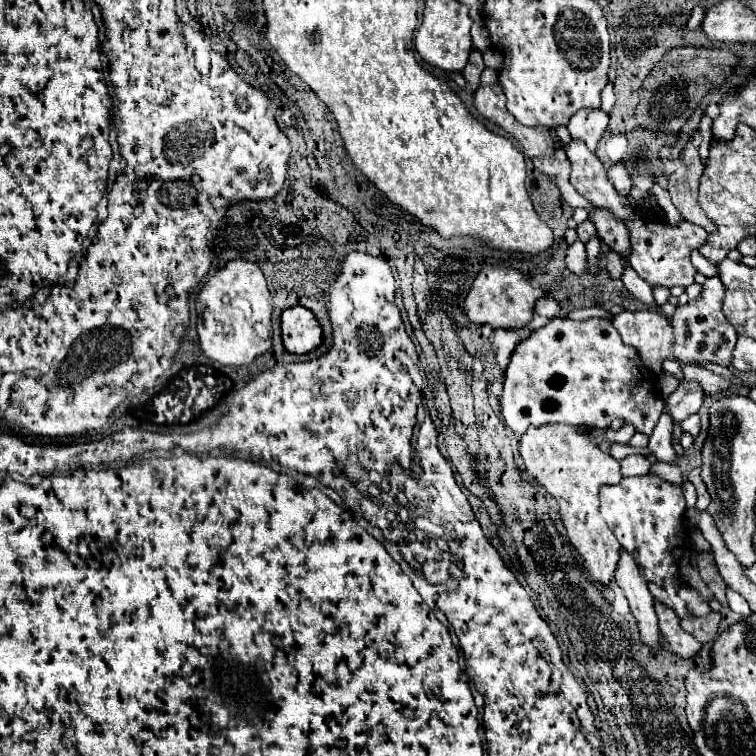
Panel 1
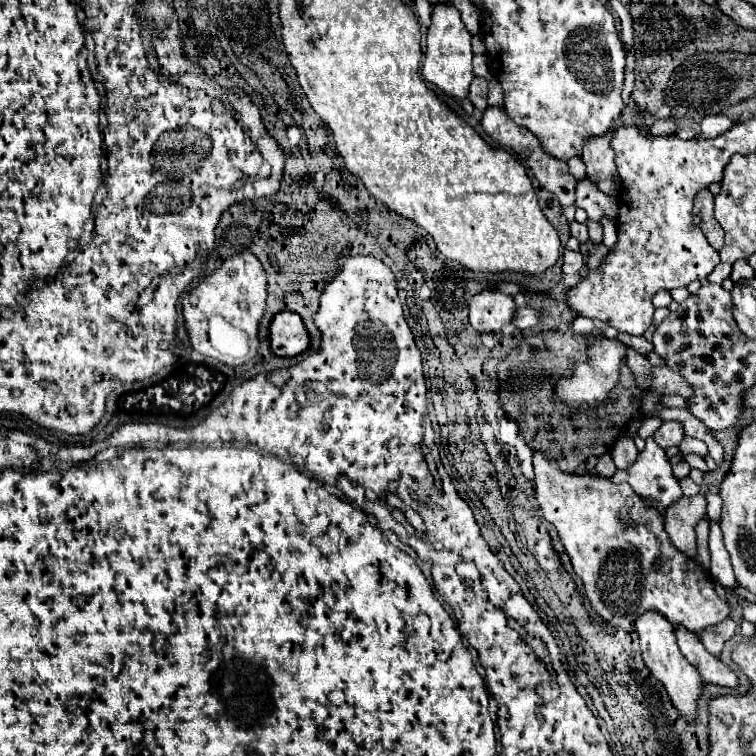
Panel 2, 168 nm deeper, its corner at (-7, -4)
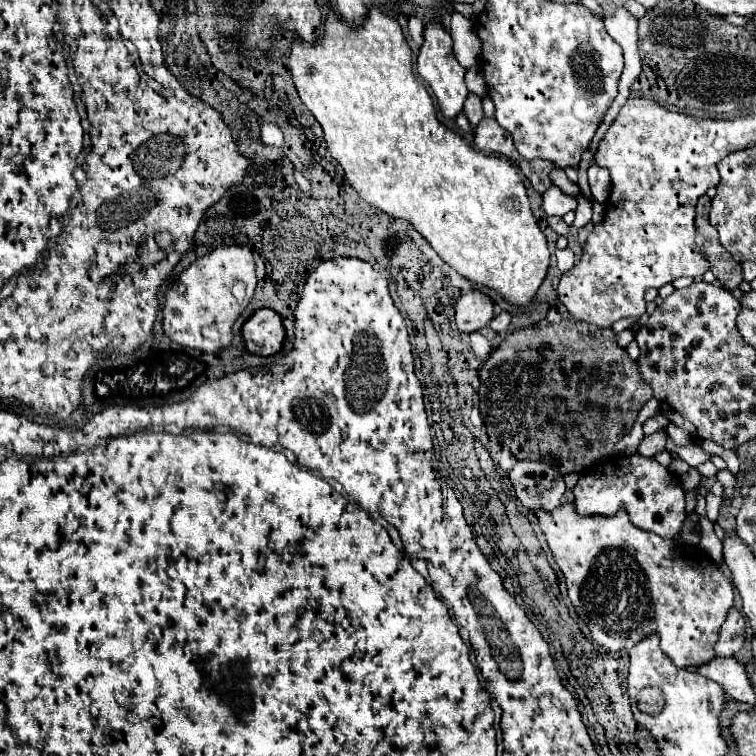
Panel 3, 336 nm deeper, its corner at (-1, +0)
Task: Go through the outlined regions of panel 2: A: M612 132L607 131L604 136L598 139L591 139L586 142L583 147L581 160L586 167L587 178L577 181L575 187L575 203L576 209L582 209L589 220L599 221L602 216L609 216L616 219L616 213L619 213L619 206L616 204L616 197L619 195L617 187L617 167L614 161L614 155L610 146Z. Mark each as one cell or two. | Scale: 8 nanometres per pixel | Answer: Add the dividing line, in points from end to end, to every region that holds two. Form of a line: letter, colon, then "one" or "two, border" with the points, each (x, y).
A: two, border (587, 177), (600, 191), (614, 198)

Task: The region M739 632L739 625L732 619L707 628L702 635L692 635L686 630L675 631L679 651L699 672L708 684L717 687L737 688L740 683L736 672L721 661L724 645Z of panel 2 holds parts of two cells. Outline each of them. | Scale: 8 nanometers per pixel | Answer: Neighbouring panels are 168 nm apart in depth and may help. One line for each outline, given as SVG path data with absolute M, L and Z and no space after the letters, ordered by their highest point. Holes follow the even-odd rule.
M727 619L723 623L707 628L707 630L703 631L702 635L698 637L709 654L720 657L726 642L738 632L738 623L732 619Z
M686 630L675 631L679 651L699 672L708 684L717 687L737 688L740 683L736 672L721 661L720 657L712 656L704 648L700 638Z

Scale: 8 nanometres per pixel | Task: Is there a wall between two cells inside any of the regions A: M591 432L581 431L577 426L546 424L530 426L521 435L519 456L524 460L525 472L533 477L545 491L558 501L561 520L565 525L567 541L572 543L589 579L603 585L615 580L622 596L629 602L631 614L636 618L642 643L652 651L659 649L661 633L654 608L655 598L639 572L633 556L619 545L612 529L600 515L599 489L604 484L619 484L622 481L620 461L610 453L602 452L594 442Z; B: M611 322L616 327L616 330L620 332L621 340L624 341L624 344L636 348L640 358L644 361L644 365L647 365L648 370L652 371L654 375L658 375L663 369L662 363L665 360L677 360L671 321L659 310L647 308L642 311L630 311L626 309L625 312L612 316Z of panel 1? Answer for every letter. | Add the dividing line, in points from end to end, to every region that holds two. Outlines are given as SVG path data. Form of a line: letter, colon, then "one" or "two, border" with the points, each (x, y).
A: two, border (620, 546), (613, 574), (614, 579)
B: one

